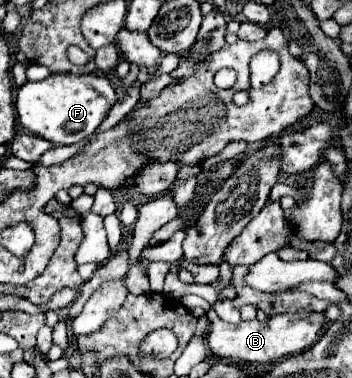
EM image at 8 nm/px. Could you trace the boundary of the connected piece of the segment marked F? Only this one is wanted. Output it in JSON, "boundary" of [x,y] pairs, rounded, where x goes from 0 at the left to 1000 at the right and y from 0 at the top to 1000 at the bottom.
{"boundary":[[[139,198],[122,214],[77,214],[48,241],[48,299],[65,336],[156,384],[207,384],[270,352],[293,325],[310,288],[327,278],[332,251],[310,209],[287,198]]]}

